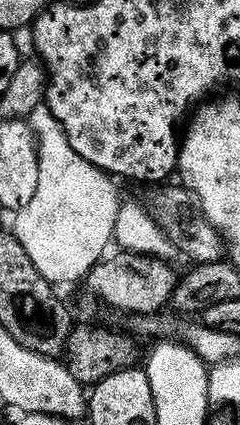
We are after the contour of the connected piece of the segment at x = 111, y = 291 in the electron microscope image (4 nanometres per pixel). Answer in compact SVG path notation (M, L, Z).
M125 250L115 251L115 256L107 255L90 267L90 272L84 277L84 284L90 287L90 292L94 296L99 296L110 308L115 308L118 312L132 312L139 316L157 313L159 309L169 301L171 293L174 292L176 283L176 272L166 265L165 259L156 256L145 256L139 252L127 252Z

